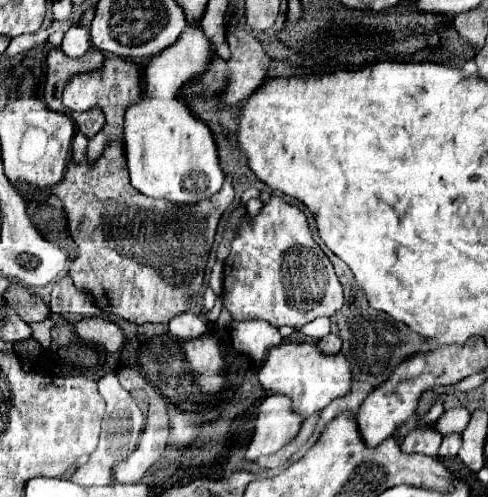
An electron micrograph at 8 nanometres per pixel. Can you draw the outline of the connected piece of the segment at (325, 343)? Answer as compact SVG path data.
M329 334L325 338L321 338L317 342L317 346L325 352L325 354L337 354L341 350L341 338L337 334Z

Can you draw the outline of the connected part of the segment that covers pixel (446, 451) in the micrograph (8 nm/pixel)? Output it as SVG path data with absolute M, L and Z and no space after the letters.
M459 434L447 436L447 438L443 438L443 442L441 442L439 456L441 456L441 458L453 458L459 448L461 448L461 436L459 436Z

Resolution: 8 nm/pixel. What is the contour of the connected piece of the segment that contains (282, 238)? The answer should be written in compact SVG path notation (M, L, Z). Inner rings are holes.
M271 194L257 216L245 216L237 236L231 242L231 254L225 260L223 304L233 320L265 320L273 326L299 328L319 316L335 316L343 306L343 288L335 276L333 264L313 240L305 214L285 198Z

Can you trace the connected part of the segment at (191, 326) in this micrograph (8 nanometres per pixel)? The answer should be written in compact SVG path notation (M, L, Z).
M181 312L169 320L169 332L177 338L193 340L207 332L207 322L193 312Z

